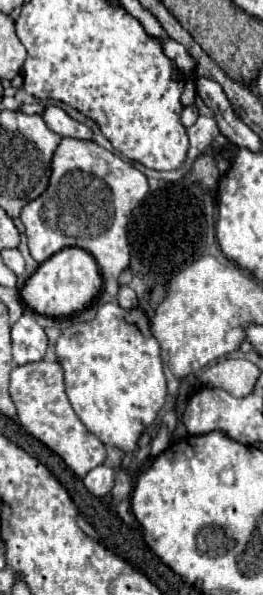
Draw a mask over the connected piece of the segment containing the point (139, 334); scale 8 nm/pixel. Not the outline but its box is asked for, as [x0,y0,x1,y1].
[56,302,166,454]

